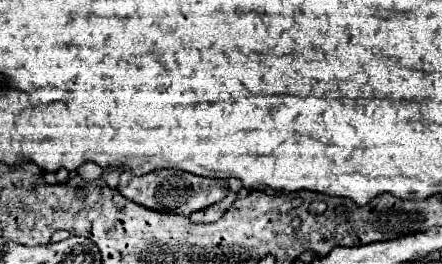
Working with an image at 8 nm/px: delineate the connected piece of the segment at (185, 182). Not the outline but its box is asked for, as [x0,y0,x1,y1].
[117,169,229,215]

